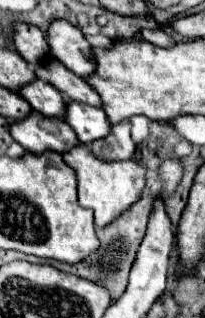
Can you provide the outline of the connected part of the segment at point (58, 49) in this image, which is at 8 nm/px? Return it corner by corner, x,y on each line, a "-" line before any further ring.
53,21
45,33
51,55
59,59
67,69
83,79
93,73
91,47
75,25
69,25
69,21

